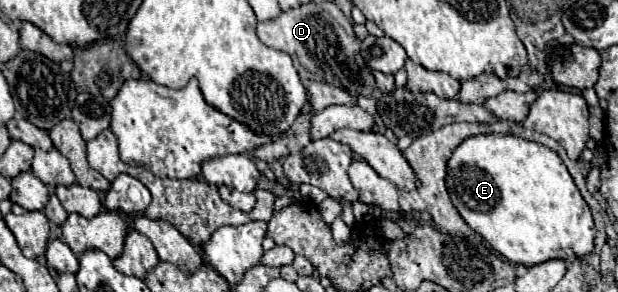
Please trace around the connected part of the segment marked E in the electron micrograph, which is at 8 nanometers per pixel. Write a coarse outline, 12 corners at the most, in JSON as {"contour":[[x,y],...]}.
{"contour":[[468,136],[446,188],[512,264],[592,252],[590,208],[560,156]]}

